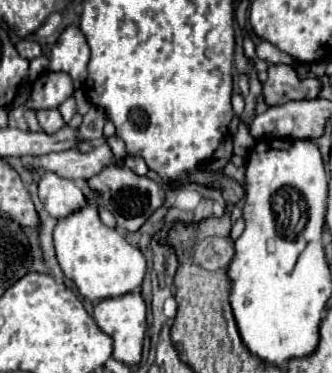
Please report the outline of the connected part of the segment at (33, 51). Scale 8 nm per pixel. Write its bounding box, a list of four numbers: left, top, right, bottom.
[17,39,41,61]

